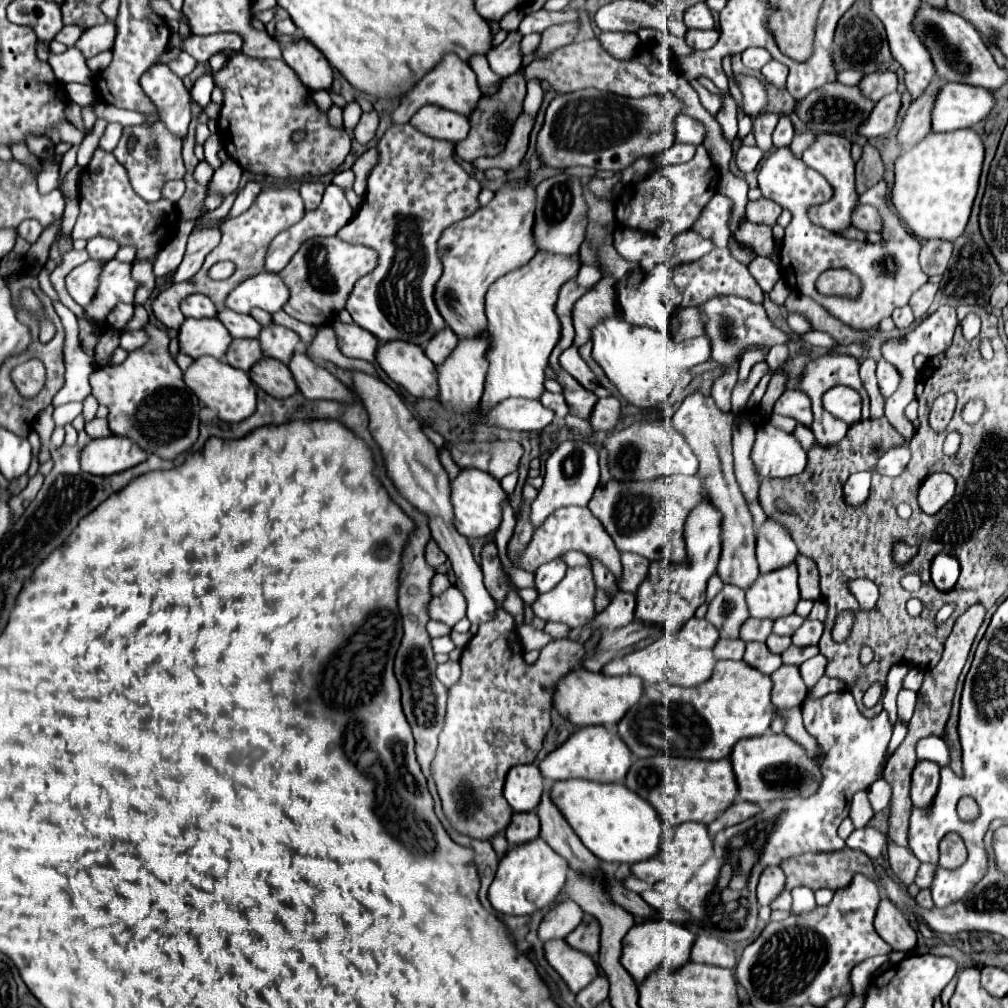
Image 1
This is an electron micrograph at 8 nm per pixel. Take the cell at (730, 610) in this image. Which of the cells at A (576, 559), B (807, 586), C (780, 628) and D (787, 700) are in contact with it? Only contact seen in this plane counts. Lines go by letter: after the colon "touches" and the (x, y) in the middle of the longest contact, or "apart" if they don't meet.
A: apart
B: apart
C: apart
D: apart

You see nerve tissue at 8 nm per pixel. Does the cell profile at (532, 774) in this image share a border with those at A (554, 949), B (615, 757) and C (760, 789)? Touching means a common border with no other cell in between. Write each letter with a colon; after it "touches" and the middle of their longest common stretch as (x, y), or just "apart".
A: apart
B: touches (542, 774)
C: apart

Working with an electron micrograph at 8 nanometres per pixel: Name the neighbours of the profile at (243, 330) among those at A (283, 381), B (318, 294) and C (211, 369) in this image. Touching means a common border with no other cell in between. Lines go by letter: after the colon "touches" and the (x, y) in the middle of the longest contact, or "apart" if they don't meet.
A: apart
B: apart
C: apart

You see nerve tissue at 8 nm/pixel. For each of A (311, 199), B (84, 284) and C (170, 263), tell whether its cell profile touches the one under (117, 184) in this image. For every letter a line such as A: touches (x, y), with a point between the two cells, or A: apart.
A: apart
B: apart
C: touches (168, 241)

